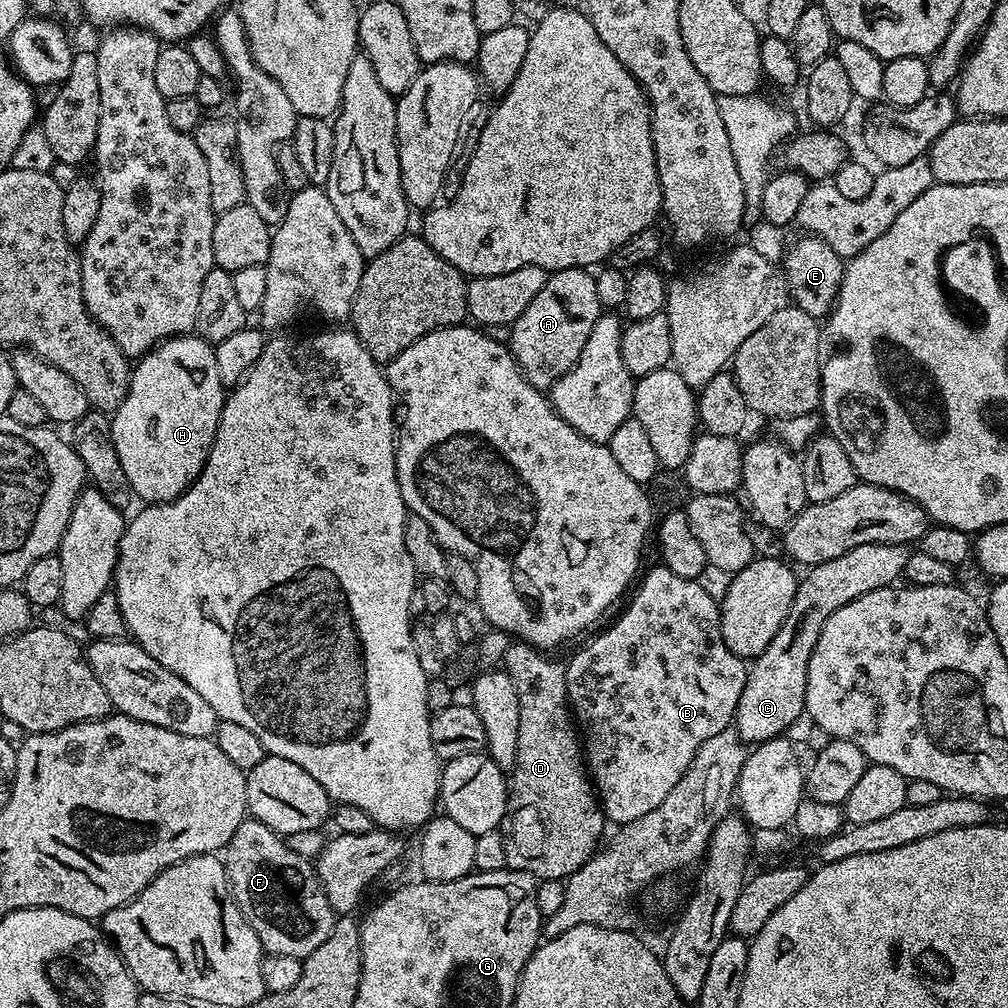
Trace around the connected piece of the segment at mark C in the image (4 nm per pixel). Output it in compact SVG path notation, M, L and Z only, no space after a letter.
M906 544L854 546L854 550L846 550L839 558L830 558L830 562L811 565L805 571L808 573L799 577L786 622L782 622L778 634L770 638L770 646L766 646L762 655L751 661L746 686L742 686L742 698L738 698L734 727L745 745L755 746L775 736L784 736L787 728L805 715L810 654L814 654L826 618L846 606L846 602L862 598L862 594L895 585L904 576L909 555L910 548Z

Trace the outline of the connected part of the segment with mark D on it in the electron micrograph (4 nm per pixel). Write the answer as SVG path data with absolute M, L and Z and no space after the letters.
M523 642L509 643L504 651L502 661L503 671L507 672L510 679L514 682L514 690L518 690L518 758L510 773L510 783L508 786L508 813L504 815L502 831L504 841L506 842L506 862L508 867L513 868L515 872L528 872L535 876L537 881L541 880L563 880L573 876L579 868L592 859L601 847L600 835L604 832L606 817L603 807L598 799L598 793L590 779L590 773L586 767L586 757L582 751L582 740L578 735L577 725L574 723L573 713L570 711L568 702L568 677L563 663L555 664L551 660L551 655L545 654L539 648L533 648L532 645Z

